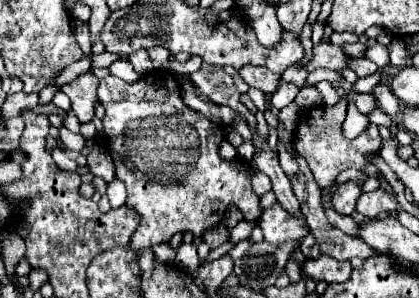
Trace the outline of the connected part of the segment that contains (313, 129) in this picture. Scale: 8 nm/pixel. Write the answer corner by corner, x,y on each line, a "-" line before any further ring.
341,99
335,107
315,107
311,111
307,111
301,119
299,119
299,127
297,127
297,139
295,139
295,151
307,159
315,181
319,183
319,187
329,187
331,181
335,181
335,177
343,171
343,169
361,169
363,165
369,163
369,159
365,157
365,153
377,153
377,147
381,143
381,135
379,135
379,127
377,125
369,125
359,137
355,139
345,139
341,133
341,125
345,121
347,115
347,101

